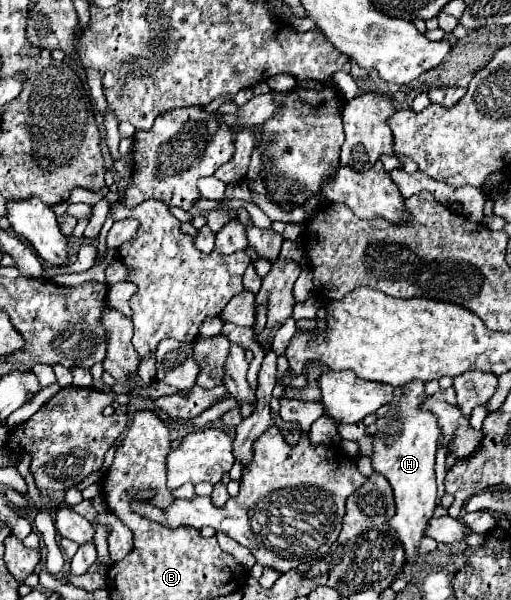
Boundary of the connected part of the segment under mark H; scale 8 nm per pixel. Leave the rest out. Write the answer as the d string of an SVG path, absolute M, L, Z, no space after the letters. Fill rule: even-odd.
M411 382L403 388L403 398L393 404L385 418L377 418L375 432L375 452L371 456L375 472L383 474L395 494L397 512L391 518L389 526L397 532L403 548L405 560L413 562L419 552L419 542L425 536L433 510L437 506L437 486L435 486L435 450L439 438L439 426L435 414L421 412L417 406L423 402L423 382Z

